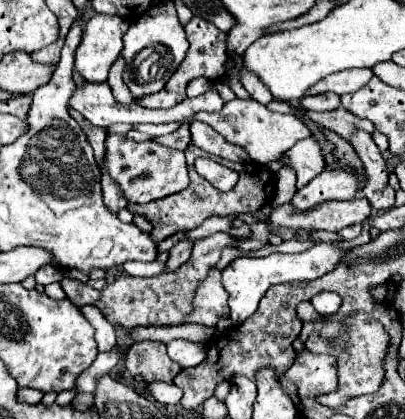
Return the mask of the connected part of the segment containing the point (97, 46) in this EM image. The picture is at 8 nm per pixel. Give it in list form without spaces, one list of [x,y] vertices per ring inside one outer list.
[[[93,16],[83,30],[81,44],[75,52],[75,70],[87,82],[105,82],[109,68],[119,58],[123,34],[129,22],[121,16]]]

